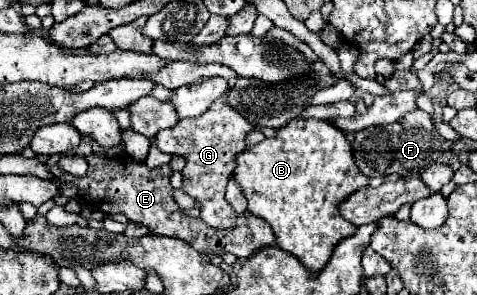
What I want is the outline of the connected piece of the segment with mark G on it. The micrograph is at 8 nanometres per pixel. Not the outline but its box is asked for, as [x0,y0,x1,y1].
[156,98,254,228]

